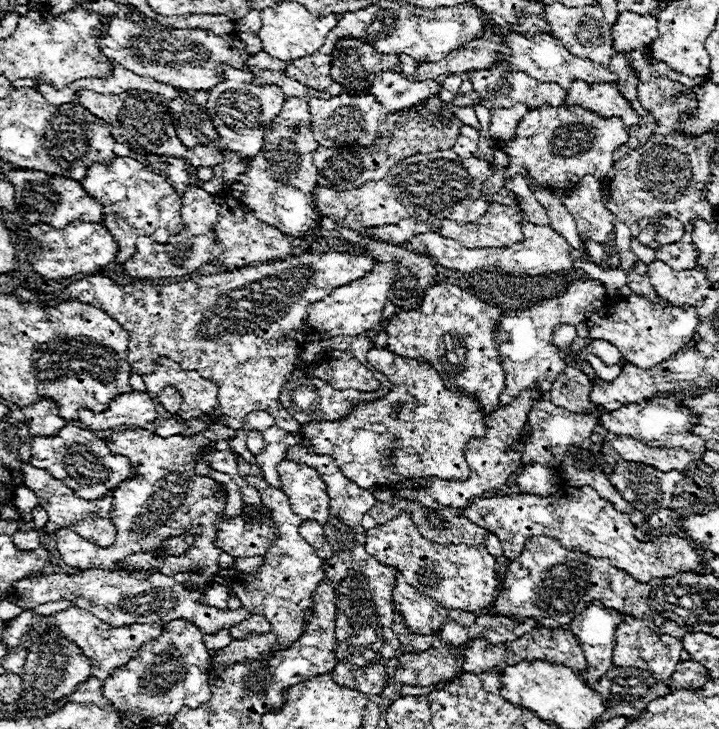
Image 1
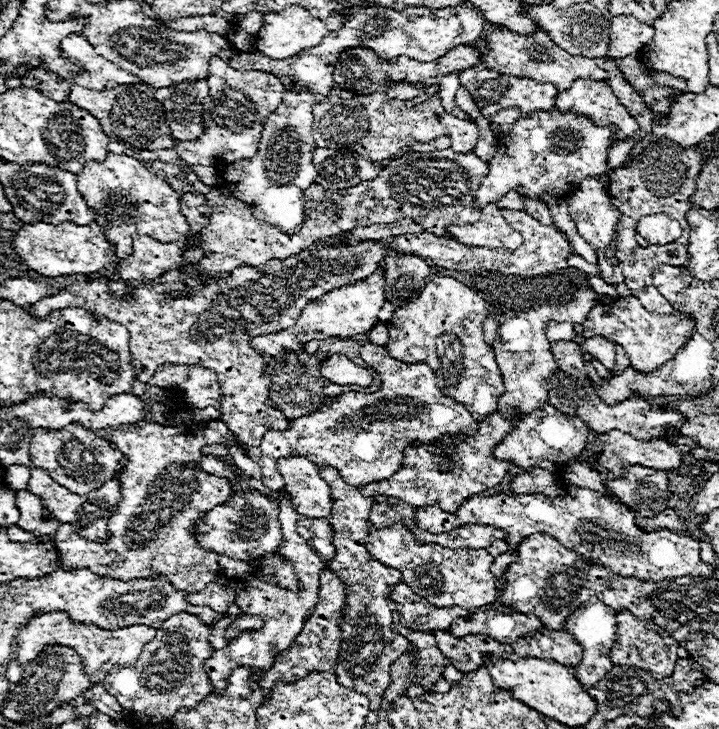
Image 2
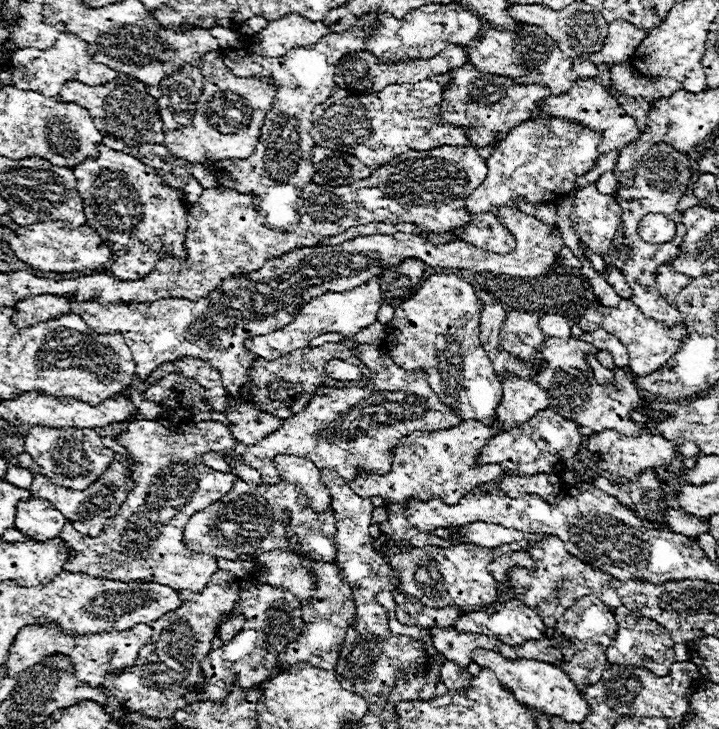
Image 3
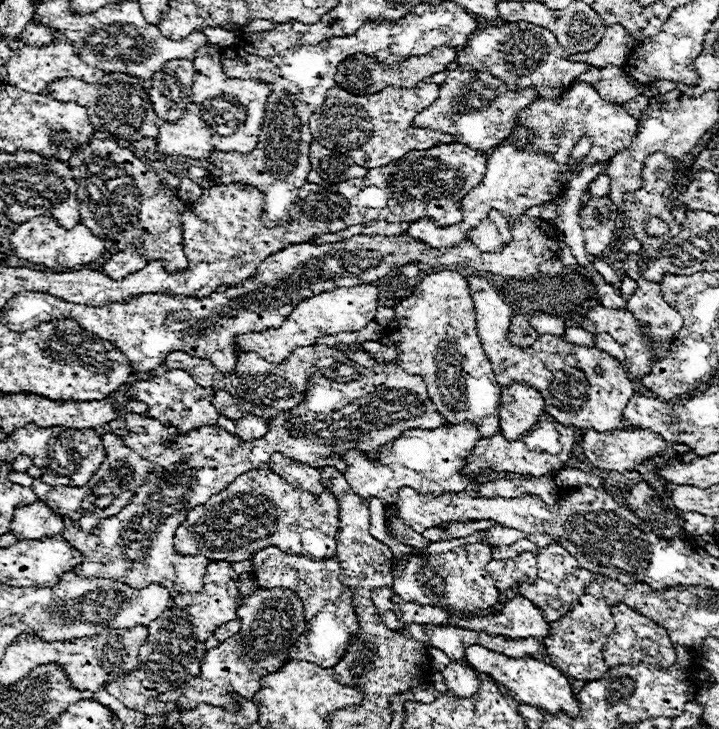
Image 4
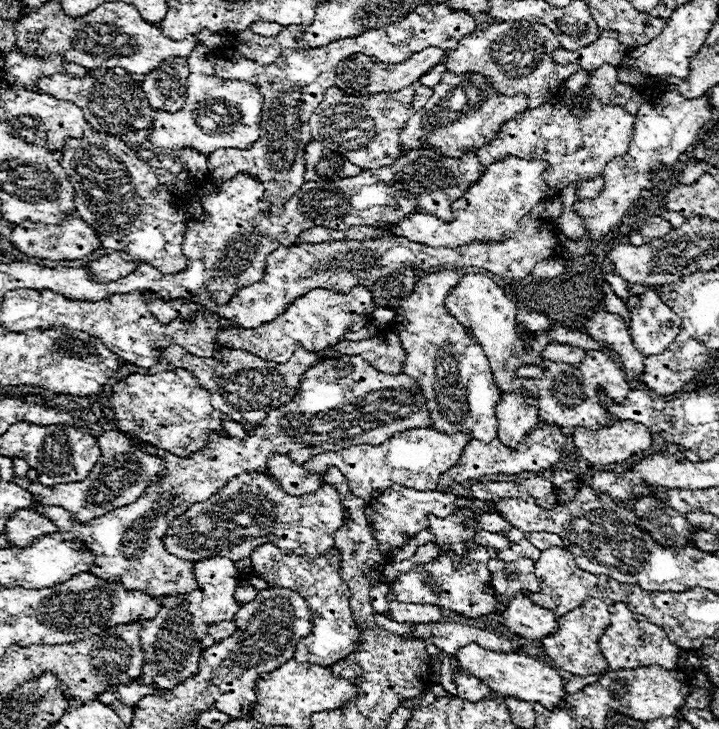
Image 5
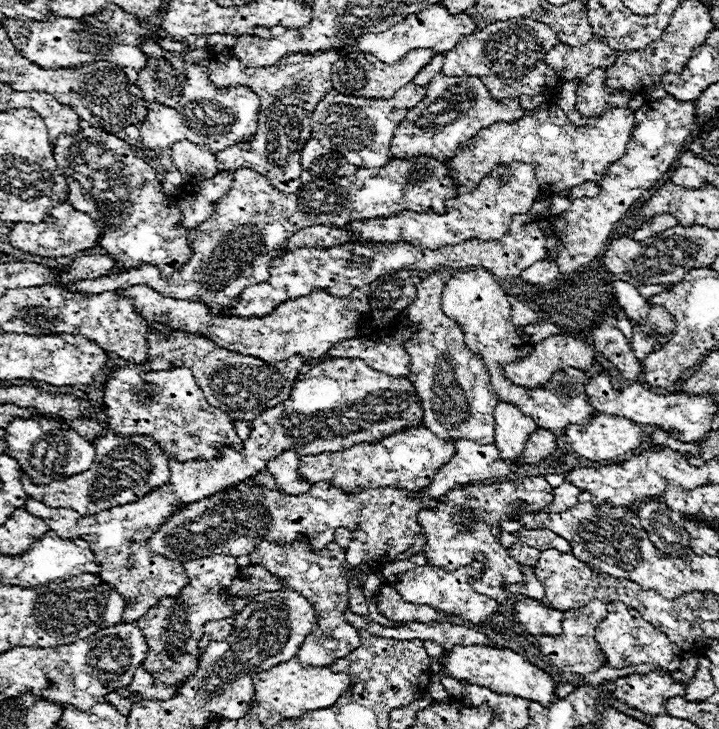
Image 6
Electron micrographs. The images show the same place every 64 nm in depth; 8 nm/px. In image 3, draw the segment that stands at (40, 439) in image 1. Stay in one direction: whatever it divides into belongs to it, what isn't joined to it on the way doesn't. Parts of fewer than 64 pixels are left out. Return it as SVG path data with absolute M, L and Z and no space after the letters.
M34 426L26 436L26 452L42 468L44 476L50 476L54 484L62 484L70 490L86 490L102 472L114 462L114 452L106 448L100 436L90 428L46 428Z

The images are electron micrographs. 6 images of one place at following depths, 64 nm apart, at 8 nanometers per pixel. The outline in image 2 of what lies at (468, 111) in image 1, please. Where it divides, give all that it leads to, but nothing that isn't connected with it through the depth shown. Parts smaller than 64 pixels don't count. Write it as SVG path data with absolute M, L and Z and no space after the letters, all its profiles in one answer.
M446 74L446 76L442 76L442 80L440 80L438 86L440 86L440 100L442 100L442 106L446 108L446 112L450 112L452 116L458 116L460 120L472 120L472 116L464 112L464 110L460 110L456 106L456 102L454 102L454 94L460 88L458 74Z

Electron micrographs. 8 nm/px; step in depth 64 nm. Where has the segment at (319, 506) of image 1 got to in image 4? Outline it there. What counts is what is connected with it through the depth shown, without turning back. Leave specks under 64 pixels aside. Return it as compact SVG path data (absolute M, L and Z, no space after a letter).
M274 454L270 458L270 468L278 476L282 476L288 484L292 484L294 488L302 488L314 496L318 496L326 490L320 482L320 470L318 468L312 468L308 464L300 464L300 462L296 462L284 454Z

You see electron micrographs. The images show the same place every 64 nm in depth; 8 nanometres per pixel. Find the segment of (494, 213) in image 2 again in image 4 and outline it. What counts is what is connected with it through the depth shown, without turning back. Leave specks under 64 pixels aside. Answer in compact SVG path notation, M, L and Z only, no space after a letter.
M484 218L476 228L472 228L466 238L476 244L478 248L482 248L482 252L498 252L506 246L506 242L502 240L496 224L490 218Z

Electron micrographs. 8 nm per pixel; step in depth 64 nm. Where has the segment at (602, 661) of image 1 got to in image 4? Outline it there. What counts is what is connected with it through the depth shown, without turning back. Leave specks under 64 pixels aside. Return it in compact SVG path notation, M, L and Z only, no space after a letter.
M584 594L582 598L578 598L570 612L566 616L562 616L562 620L556 620L550 624L550 636L546 636L544 644L548 648L548 654L552 658L552 664L562 670L566 676L574 678L574 680L582 680L582 682L594 682L600 680L608 666L602 660L602 648L608 640L608 636L614 632L614 620L612 620L612 612L610 606L606 606L602 600Z

